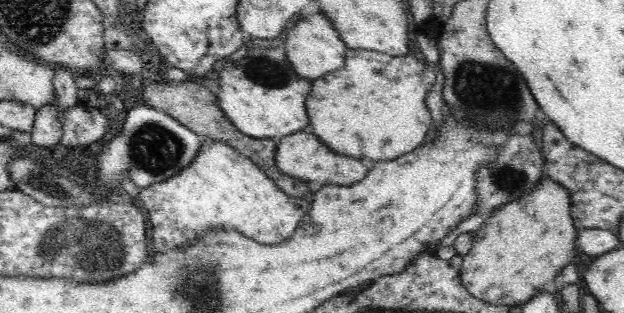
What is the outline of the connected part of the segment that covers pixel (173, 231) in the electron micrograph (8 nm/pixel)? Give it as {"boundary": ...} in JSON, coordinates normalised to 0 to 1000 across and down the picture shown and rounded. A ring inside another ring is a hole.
{"boundary":[[[329,441],[316,502],[284,559],[223,617],[242,712],[242,783],[252,808],[277,789],[303,789],[335,732],[377,732],[421,783],[447,783],[463,764],[498,649],[450,613],[418,537],[356,450]]]}

